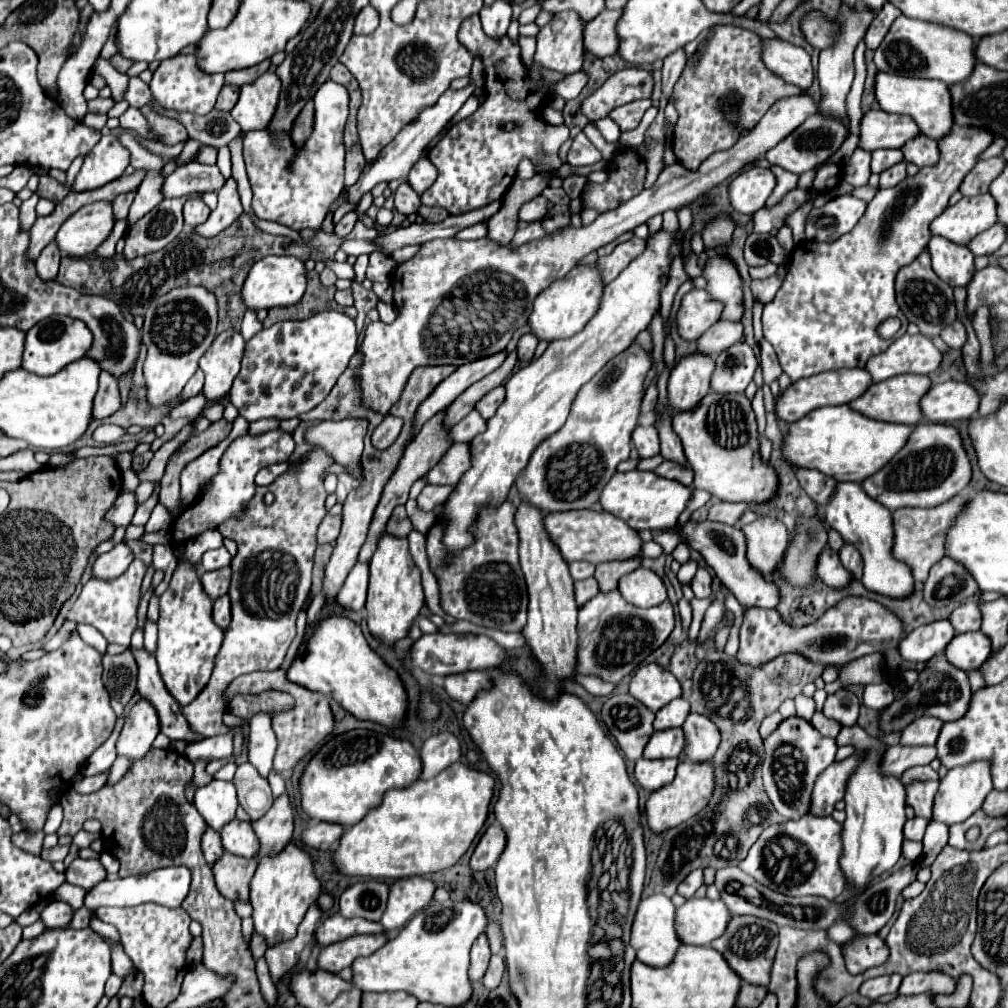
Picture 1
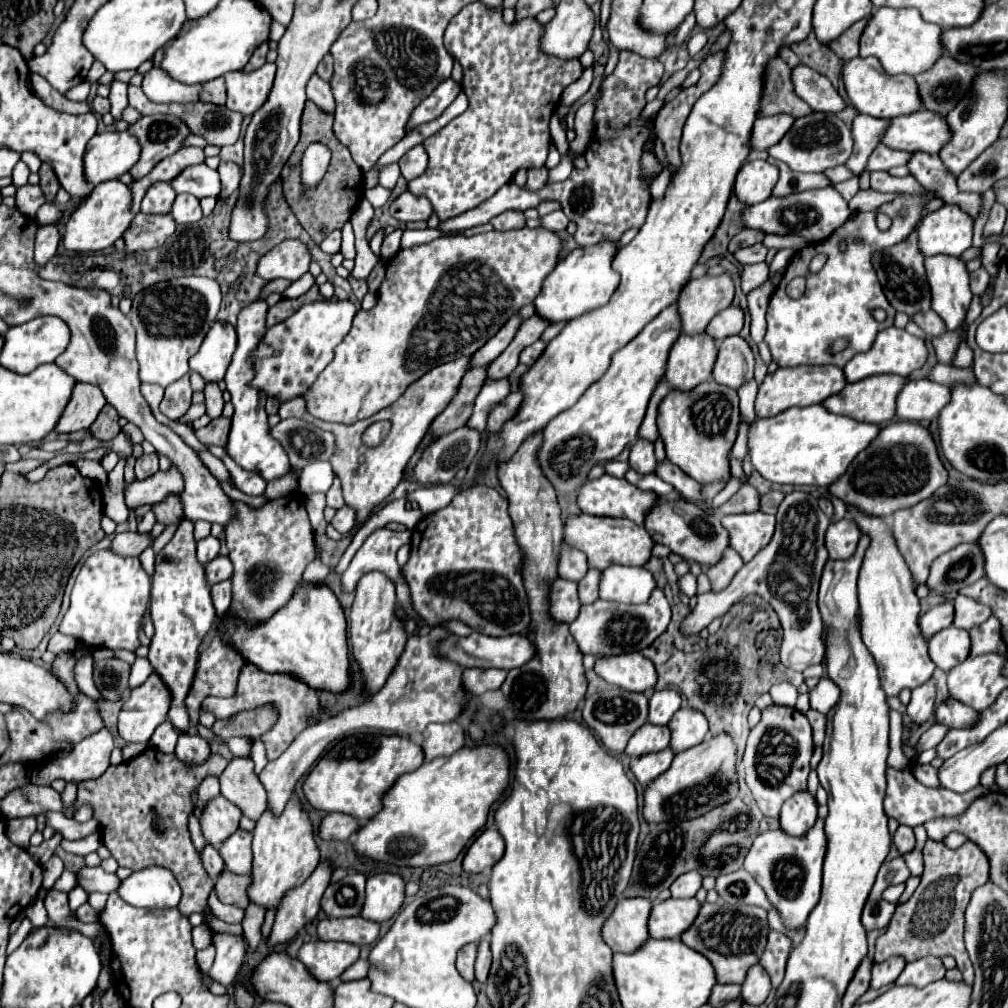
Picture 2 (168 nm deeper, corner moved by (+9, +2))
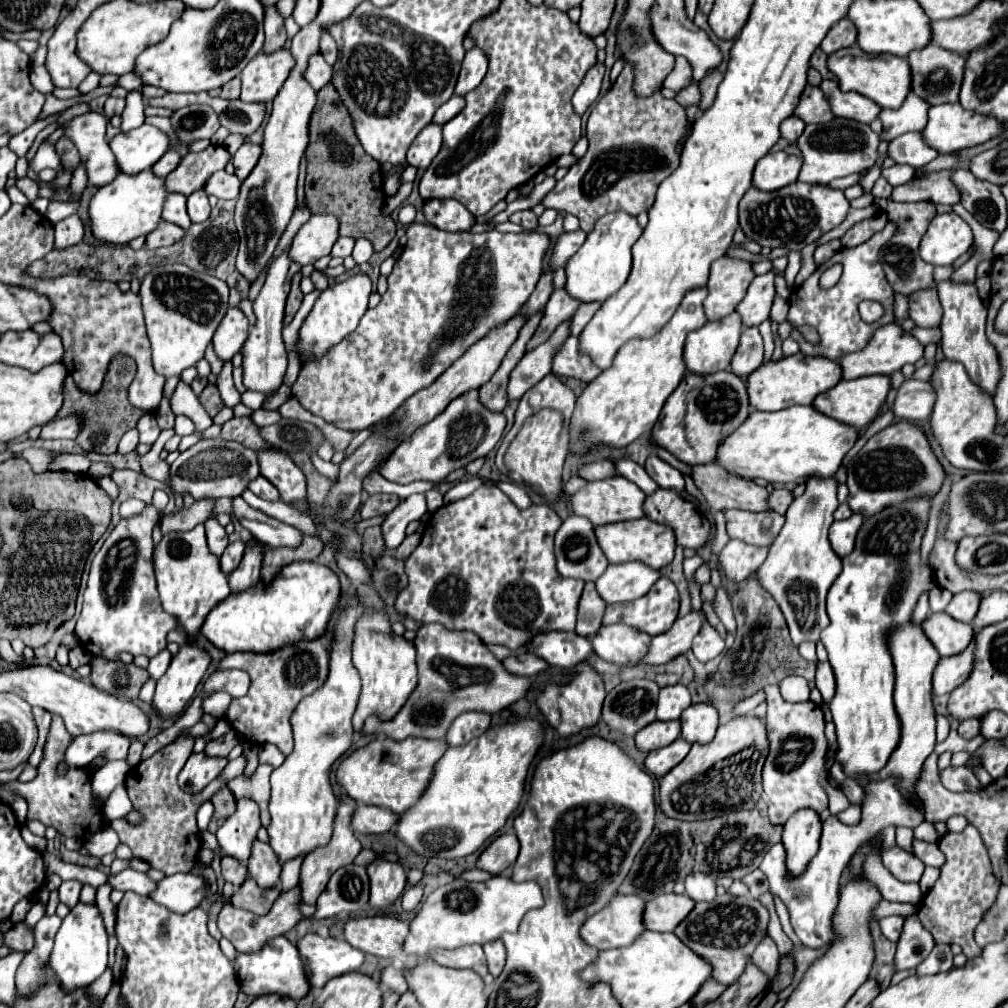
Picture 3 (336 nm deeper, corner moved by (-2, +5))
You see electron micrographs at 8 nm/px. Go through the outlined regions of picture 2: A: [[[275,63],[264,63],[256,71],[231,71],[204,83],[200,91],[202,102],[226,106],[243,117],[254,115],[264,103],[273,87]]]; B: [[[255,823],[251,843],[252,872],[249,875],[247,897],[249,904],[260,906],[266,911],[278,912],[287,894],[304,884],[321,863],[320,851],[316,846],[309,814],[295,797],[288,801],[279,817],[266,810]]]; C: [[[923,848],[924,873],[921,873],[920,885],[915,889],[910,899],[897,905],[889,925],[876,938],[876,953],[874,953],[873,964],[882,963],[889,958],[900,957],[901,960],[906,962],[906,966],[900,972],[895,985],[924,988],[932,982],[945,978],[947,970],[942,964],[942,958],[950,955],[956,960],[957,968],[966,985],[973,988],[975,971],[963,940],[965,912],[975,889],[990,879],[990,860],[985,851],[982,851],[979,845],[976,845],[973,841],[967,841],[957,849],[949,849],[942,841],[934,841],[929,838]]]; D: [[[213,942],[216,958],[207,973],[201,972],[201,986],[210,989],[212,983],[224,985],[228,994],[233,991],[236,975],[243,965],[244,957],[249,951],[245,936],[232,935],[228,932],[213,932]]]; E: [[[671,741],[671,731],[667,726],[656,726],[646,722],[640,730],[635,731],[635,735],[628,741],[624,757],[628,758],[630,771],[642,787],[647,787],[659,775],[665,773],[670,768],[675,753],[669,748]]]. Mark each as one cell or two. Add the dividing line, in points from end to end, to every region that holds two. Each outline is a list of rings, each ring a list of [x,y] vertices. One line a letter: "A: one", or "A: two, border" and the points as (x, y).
A: two, border (223, 75), (226, 87), (225, 105)
B: one
C: two, border (941, 960), (937, 956), (926, 955), (906, 964)
D: one
E: two, border (668, 748), (647, 752), (628, 759)

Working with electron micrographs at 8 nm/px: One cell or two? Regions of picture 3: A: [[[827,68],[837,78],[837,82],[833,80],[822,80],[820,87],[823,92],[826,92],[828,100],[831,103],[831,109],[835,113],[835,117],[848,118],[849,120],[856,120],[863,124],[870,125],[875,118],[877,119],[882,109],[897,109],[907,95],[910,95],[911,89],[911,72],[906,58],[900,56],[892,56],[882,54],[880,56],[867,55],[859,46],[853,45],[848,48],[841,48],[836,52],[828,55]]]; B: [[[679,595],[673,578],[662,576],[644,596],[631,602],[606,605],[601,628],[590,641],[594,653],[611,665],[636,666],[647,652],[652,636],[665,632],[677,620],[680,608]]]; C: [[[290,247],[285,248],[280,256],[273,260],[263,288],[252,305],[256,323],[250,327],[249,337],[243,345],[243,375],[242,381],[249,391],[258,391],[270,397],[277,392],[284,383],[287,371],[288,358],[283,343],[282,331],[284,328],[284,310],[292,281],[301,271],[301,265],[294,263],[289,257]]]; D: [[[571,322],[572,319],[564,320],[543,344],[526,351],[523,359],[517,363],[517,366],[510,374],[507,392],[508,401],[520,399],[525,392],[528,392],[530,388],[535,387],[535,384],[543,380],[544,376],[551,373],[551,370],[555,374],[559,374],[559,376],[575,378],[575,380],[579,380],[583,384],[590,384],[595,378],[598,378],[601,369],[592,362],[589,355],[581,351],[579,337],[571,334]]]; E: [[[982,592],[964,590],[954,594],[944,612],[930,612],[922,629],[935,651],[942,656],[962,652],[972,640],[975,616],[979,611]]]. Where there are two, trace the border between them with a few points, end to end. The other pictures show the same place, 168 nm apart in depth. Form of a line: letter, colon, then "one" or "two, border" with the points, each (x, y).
A: two, border (836, 82), (841, 91), (857, 91), (861, 95), (872, 99), (881, 109)
B: two, border (602, 625), (624, 623), (645, 631), (651, 637)
C: one
D: two, border (571, 334), (553, 357), (552, 369)
E: two, border (944, 612), (946, 611), (959, 621), (971, 623)

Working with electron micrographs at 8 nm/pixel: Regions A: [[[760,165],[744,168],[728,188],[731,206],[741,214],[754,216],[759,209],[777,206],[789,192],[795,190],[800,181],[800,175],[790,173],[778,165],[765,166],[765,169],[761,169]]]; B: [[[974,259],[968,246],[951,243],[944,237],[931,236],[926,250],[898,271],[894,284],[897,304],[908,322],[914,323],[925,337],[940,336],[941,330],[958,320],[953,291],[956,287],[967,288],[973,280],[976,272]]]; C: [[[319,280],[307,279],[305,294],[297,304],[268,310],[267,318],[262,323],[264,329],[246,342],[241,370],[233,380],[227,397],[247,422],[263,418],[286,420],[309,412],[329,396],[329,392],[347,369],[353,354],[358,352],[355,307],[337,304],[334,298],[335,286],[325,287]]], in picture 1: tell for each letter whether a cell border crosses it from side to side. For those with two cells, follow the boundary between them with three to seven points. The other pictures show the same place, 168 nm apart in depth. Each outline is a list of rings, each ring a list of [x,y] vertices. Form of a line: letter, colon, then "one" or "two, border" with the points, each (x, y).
A: two, border (769, 166), (776, 179), (776, 185), (764, 202), (764, 207)
B: two, border (926, 250), (929, 254), (932, 270), (953, 289)
C: two, border (353, 318), (339, 310), (326, 309), (307, 318), (281, 320), (264, 329)

